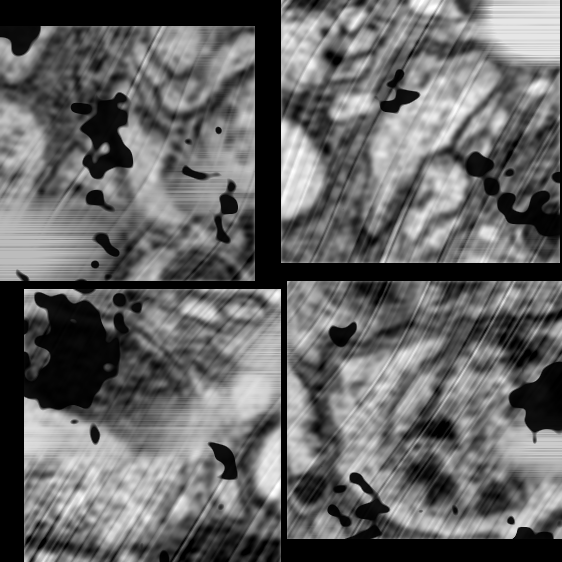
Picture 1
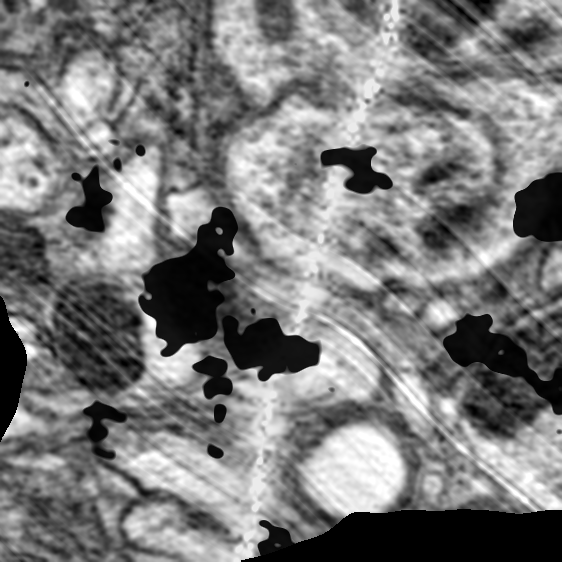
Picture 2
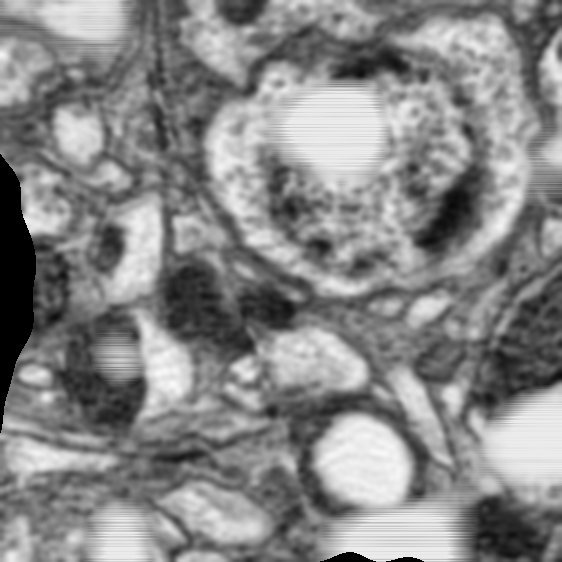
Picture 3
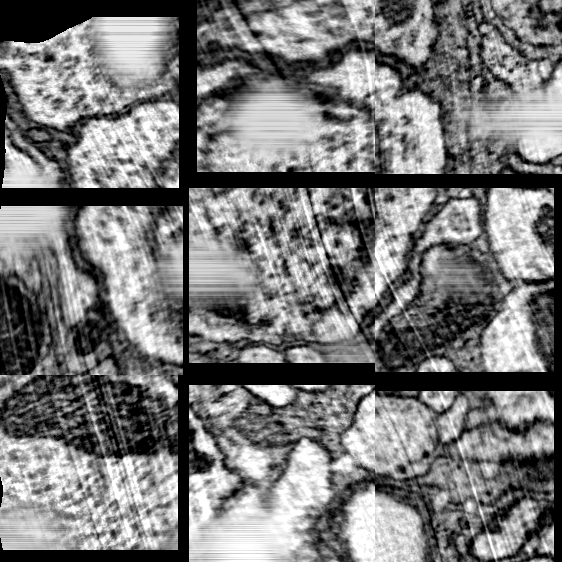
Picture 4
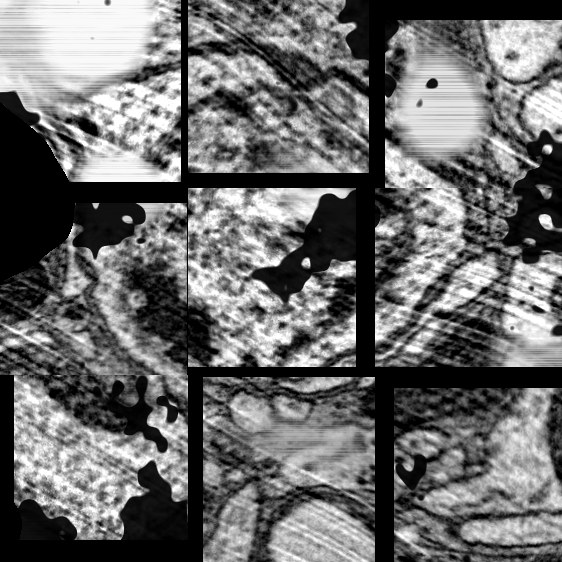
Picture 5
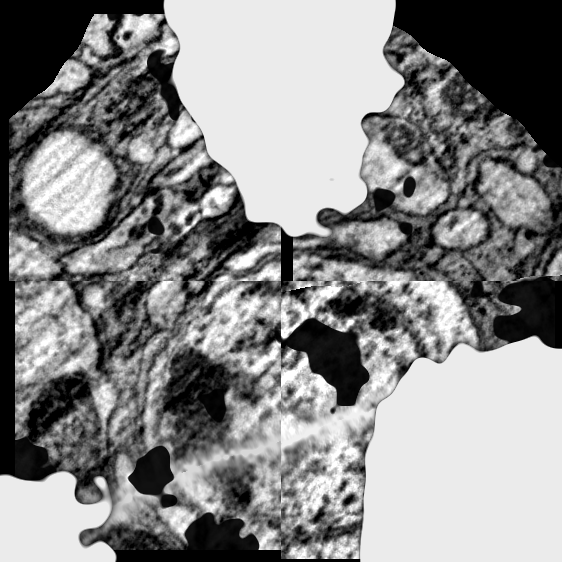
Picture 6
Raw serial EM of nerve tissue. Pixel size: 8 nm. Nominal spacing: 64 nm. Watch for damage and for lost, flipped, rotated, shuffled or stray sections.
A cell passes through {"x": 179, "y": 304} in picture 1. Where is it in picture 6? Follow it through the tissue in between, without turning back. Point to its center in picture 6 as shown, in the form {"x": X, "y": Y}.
{"x": 166, "y": 298}

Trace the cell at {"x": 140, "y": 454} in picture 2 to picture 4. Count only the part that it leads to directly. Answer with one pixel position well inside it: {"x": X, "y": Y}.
{"x": 511, "y": 532}

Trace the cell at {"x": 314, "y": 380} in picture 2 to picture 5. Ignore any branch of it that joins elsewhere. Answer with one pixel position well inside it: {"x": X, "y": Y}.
{"x": 353, "y": 458}

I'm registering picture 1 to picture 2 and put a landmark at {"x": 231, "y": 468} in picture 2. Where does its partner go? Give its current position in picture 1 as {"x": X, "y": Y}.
{"x": 381, "y": 136}

